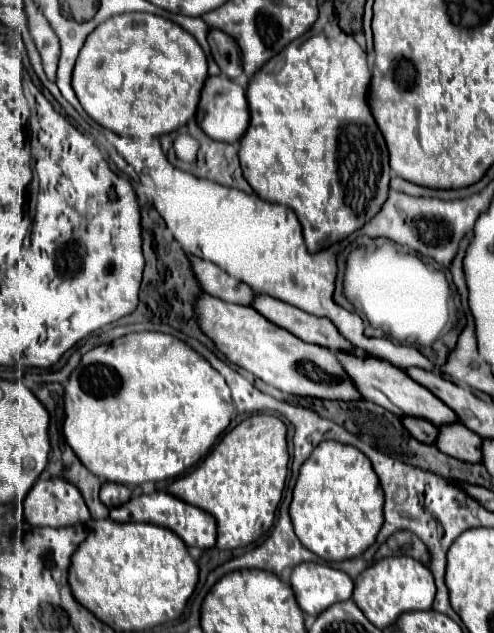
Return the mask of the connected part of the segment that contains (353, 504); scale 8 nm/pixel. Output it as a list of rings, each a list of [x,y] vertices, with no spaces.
[[[323,440],[301,466],[293,500],[291,520],[301,544],[327,562],[361,556],[383,526],[383,490],[371,460],[355,446]]]

